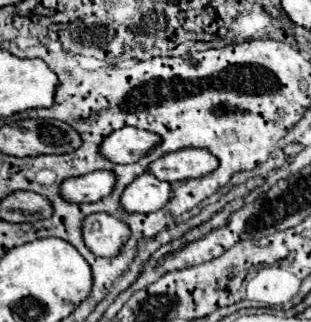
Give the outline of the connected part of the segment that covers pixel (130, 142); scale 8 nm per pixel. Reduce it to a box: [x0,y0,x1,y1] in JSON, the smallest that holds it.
[98,126,160,164]

